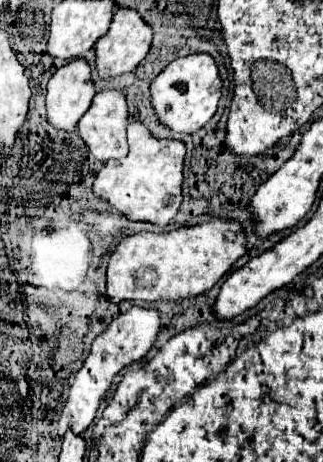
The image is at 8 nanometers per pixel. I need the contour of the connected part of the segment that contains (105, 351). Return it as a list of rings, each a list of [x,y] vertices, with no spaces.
[[[132,307],[126,313],[118,315],[112,325],[94,339],[92,347],[90,347],[90,355],[86,357],[86,361],[82,363],[82,367],[78,369],[74,383],[70,387],[66,405],[62,409],[60,415],[60,425],[62,429],[72,429],[74,433],[84,433],[88,429],[88,425],[92,423],[96,409],[100,405],[100,401],[104,399],[114,375],[118,375],[124,367],[138,363],[146,357],[146,353],[150,351],[150,347],[156,341],[160,329],[160,317],[156,309],[144,309],[144,307]]]

